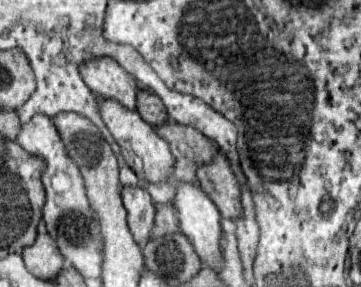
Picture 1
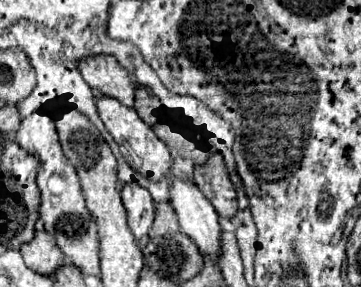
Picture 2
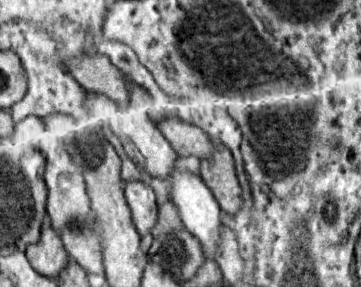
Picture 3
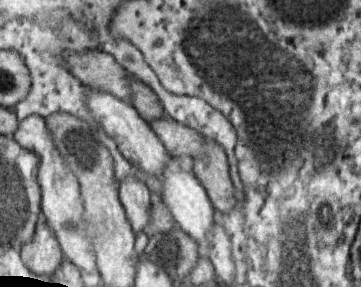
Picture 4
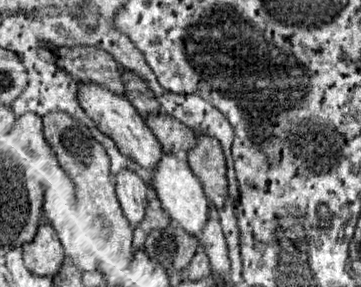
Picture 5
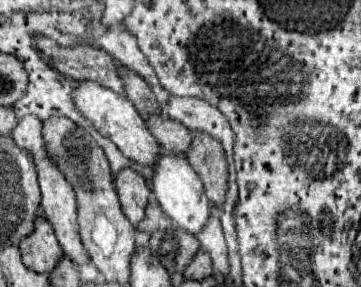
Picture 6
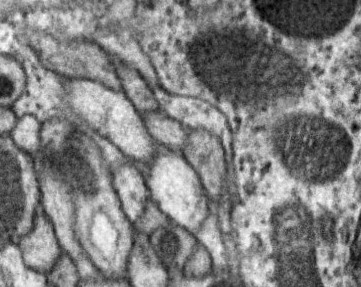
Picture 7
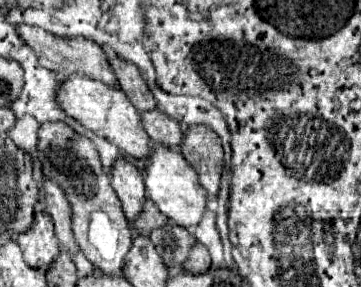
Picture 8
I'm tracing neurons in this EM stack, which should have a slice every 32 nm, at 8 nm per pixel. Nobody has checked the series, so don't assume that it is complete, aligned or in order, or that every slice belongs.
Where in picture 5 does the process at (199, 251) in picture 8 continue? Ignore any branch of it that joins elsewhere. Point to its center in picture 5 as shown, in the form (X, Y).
(200, 267)

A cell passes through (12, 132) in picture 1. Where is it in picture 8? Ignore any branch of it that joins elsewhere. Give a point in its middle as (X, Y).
(0, 121)

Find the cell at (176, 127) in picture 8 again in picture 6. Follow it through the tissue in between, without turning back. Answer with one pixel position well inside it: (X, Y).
(173, 136)

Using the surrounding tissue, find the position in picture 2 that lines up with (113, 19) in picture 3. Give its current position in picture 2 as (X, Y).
(120, 16)

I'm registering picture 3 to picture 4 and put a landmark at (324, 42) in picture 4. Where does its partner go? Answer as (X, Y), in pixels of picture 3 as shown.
(319, 43)

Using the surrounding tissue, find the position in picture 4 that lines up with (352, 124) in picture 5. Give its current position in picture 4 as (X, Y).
(354, 126)

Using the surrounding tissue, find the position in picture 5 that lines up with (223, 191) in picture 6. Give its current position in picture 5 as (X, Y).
(221, 189)

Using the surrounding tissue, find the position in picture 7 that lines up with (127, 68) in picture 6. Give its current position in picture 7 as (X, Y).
(127, 68)

